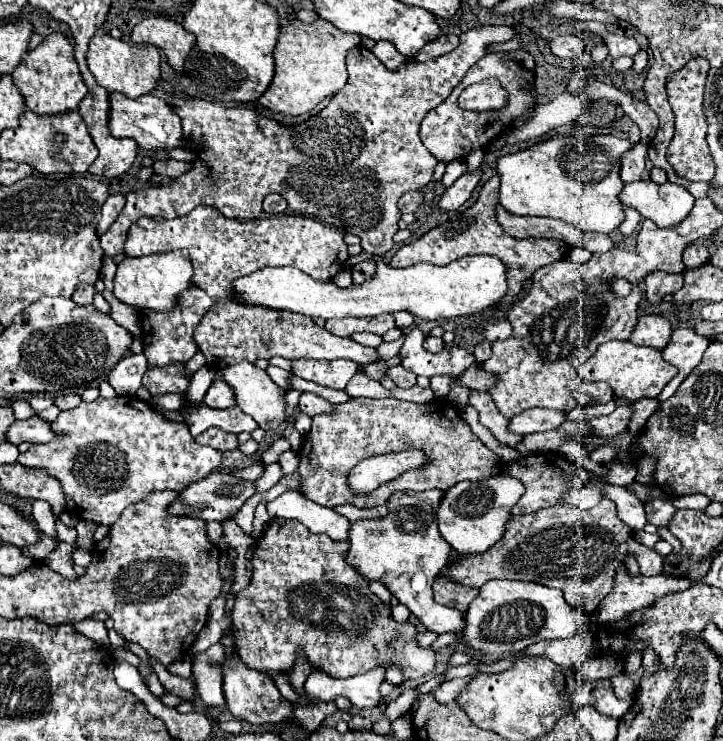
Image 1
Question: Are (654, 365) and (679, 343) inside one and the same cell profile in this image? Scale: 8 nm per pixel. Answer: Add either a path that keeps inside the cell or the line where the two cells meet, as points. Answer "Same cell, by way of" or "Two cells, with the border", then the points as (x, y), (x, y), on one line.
Two cells, with the border (658, 397), (659, 393), (665, 388), (665, 385), (678, 373), (677, 367), (672, 366), (663, 359), (661, 350)

